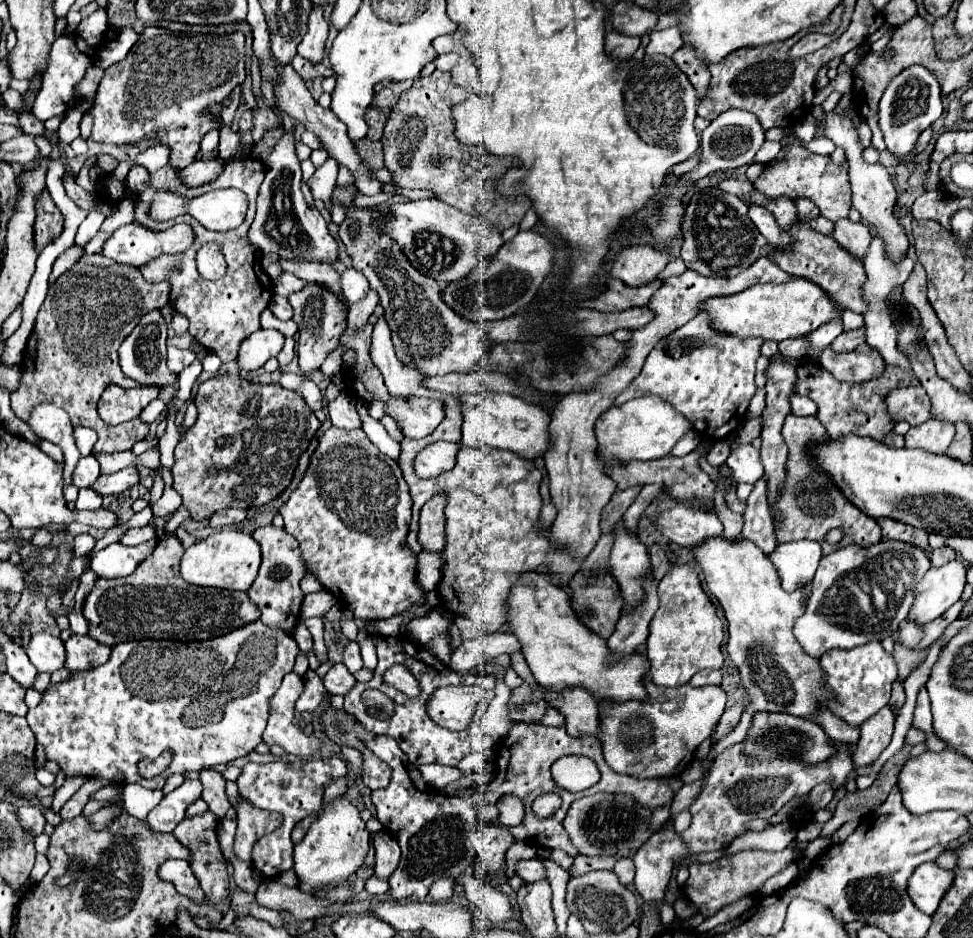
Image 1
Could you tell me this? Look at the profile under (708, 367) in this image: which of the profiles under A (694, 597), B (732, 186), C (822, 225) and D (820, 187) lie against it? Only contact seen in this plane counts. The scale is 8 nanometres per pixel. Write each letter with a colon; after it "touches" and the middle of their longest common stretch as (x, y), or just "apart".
A: apart
B: apart
C: apart
D: apart

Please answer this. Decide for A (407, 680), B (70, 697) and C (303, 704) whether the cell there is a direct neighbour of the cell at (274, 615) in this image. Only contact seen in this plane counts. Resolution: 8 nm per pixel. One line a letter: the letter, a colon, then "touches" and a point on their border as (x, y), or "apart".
A: apart
B: touches (274, 628)
C: apart

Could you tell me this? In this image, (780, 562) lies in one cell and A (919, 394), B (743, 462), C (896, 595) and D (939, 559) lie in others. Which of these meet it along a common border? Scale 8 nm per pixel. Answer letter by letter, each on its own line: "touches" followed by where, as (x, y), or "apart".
A: apart
B: apart
C: touches (816, 568)
D: apart

